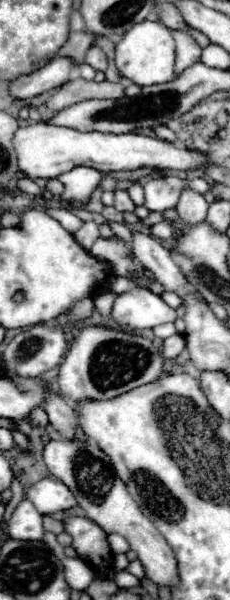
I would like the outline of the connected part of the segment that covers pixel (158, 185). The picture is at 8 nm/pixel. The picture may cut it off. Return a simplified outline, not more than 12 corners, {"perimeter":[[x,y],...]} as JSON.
{"perimeter":[[150,179],[144,205],[150,211],[176,207],[184,189],[206,193],[204,179]]}

